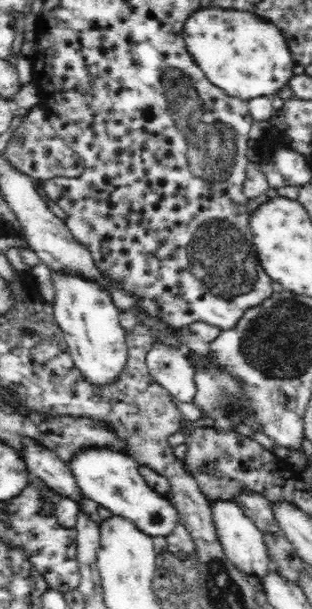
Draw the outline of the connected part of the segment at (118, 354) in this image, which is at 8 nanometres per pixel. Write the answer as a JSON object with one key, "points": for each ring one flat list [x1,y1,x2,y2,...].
{"points":[[53,272,52,279,56,290,53,303,55,322,64,336,74,366,84,381,92,387,107,389,114,384,126,368,131,351,126,344,127,335,119,321,119,309,111,303,107,292,87,283,77,276,68,276,63,272]]}

